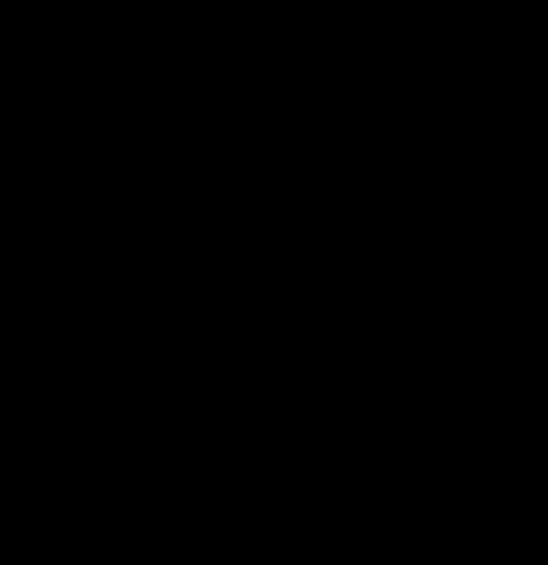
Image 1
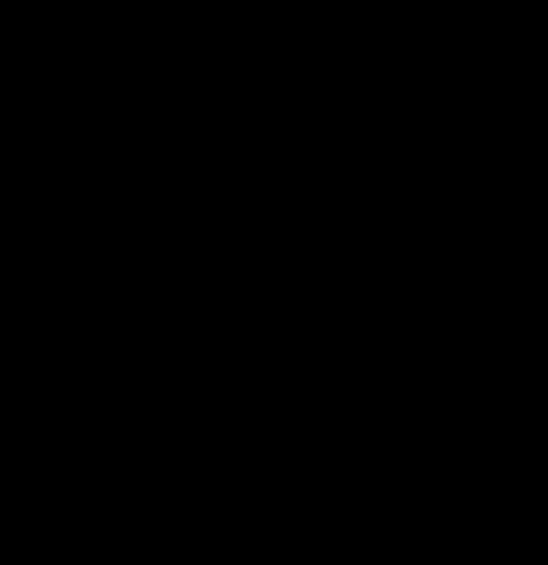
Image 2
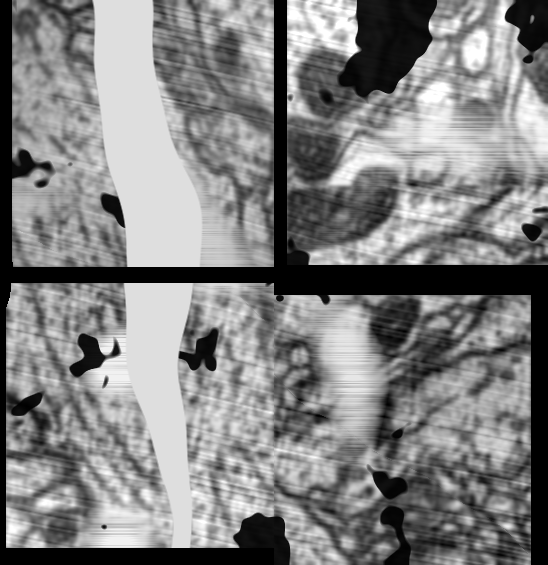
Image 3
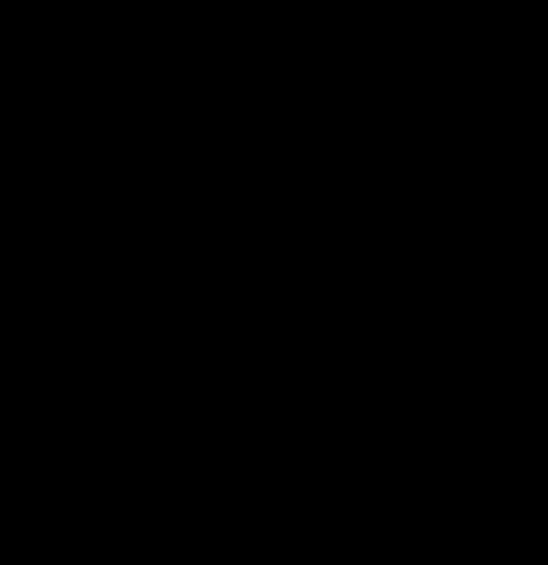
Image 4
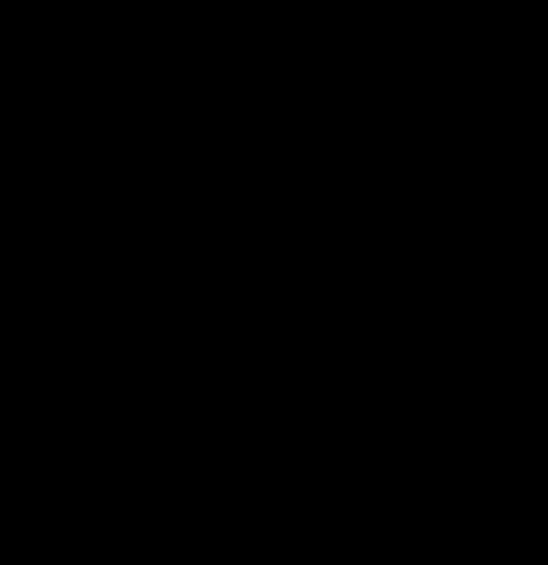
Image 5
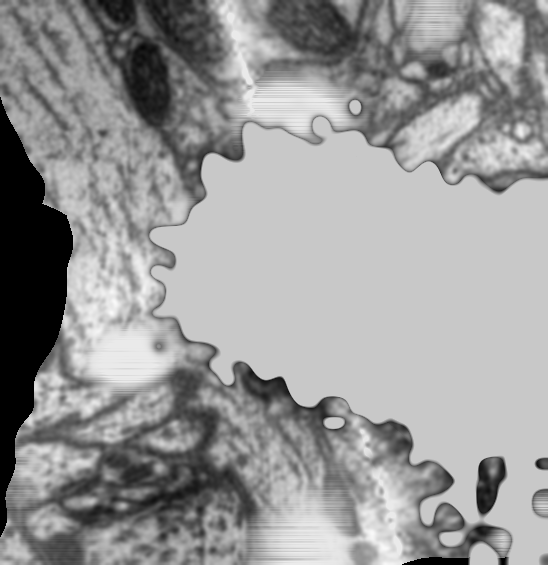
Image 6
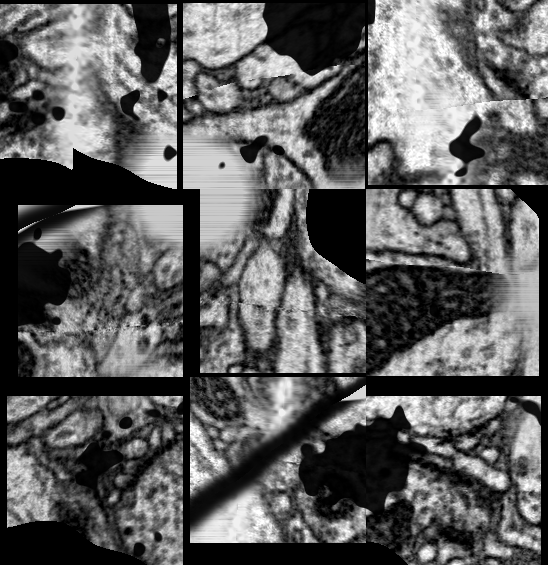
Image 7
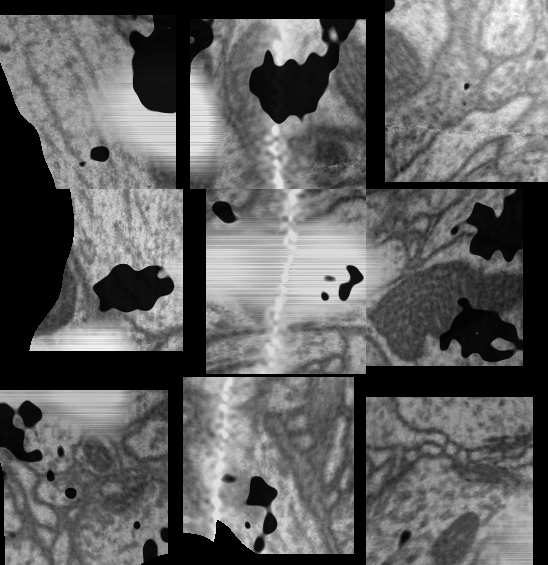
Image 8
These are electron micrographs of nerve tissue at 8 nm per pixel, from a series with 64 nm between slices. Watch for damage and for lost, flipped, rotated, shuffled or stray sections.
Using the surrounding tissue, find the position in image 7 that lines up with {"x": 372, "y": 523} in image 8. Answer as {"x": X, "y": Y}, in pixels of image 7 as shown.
{"x": 155, "y": 485}

